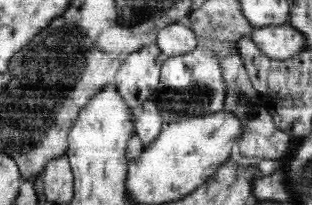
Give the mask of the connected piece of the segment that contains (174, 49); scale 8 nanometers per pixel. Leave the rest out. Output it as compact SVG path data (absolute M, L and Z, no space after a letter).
M173 23L158 31L156 44L168 57L186 55L197 47L196 33L186 26Z

